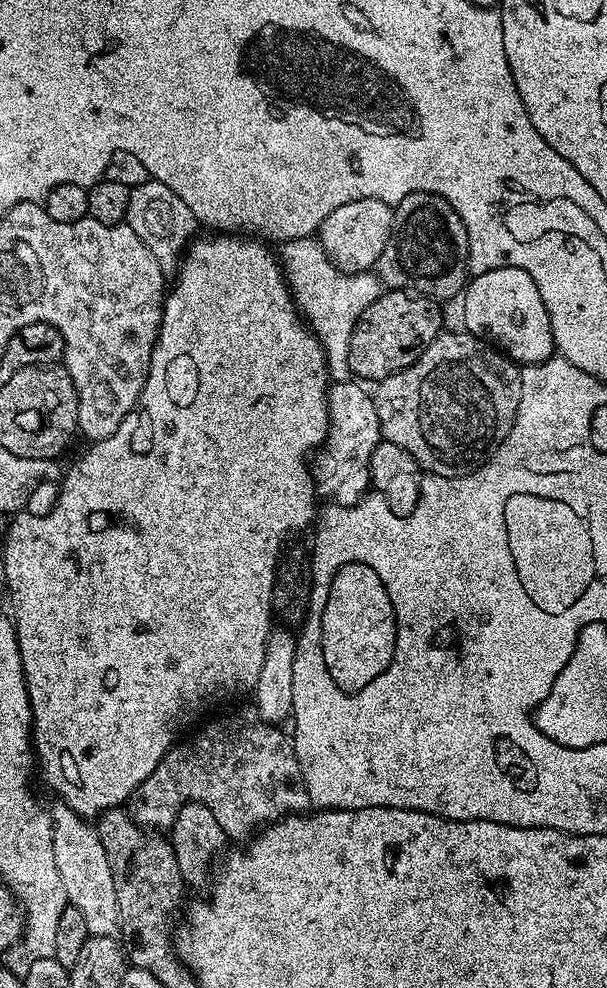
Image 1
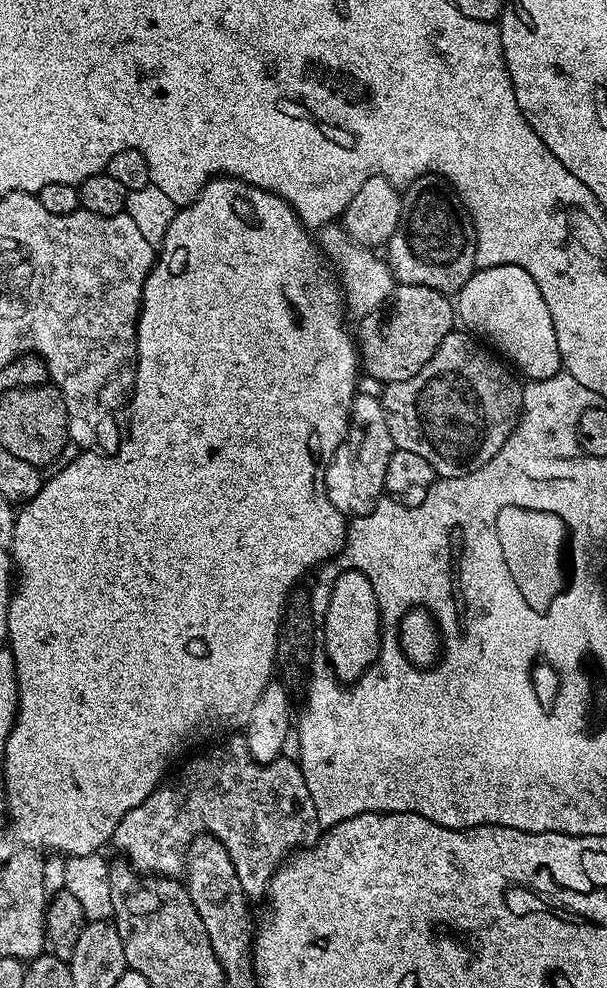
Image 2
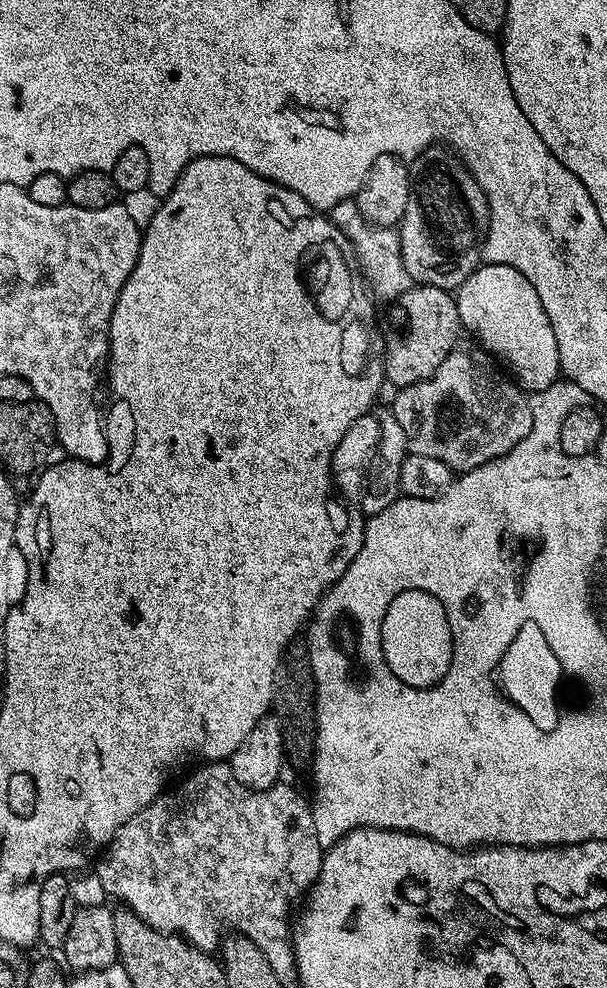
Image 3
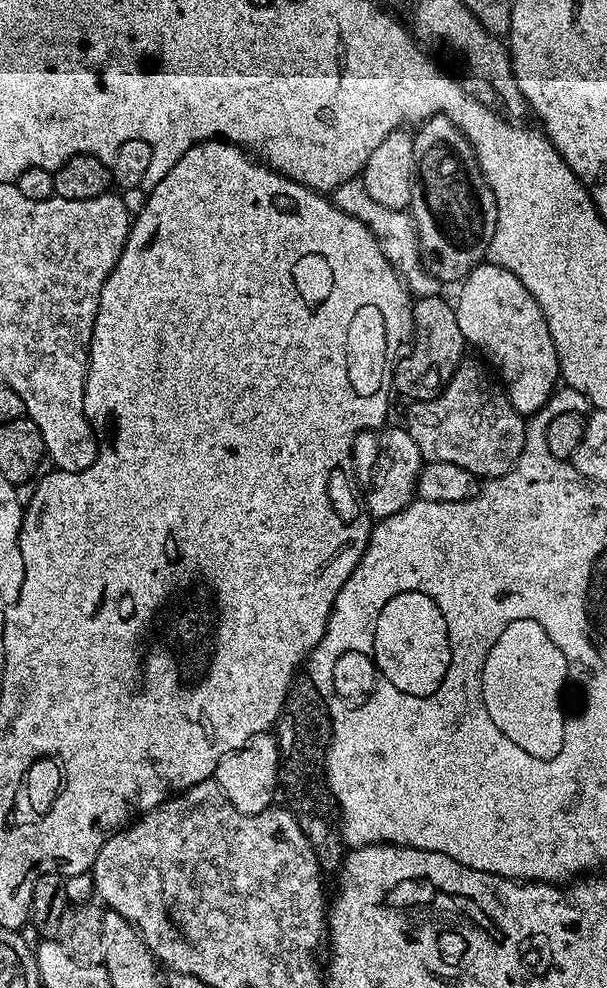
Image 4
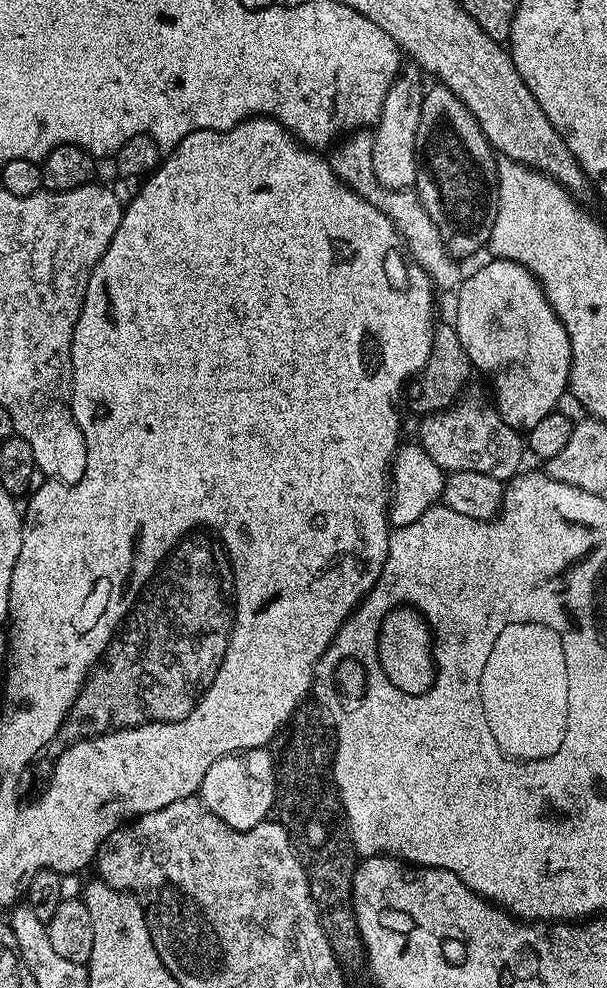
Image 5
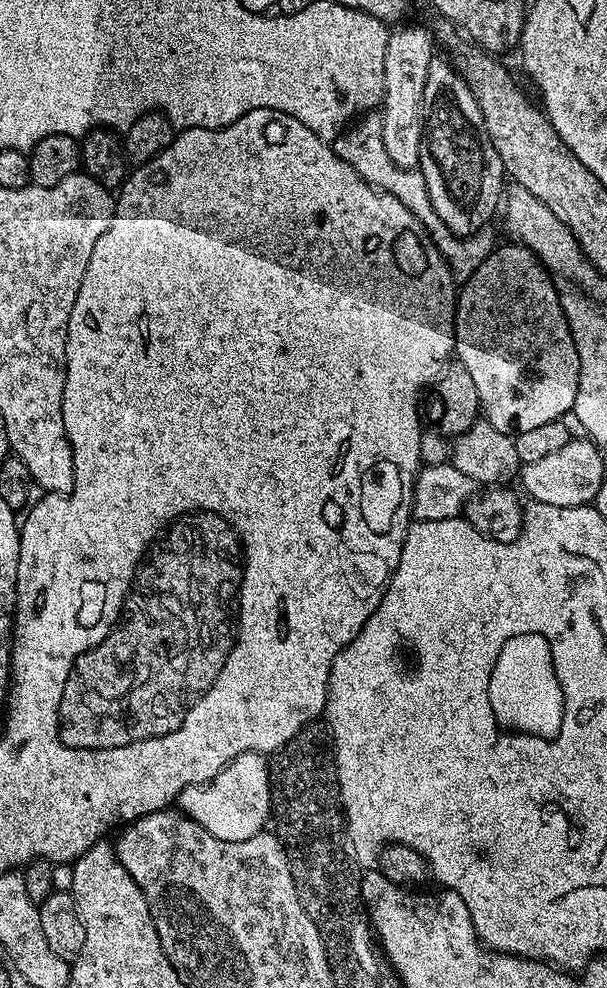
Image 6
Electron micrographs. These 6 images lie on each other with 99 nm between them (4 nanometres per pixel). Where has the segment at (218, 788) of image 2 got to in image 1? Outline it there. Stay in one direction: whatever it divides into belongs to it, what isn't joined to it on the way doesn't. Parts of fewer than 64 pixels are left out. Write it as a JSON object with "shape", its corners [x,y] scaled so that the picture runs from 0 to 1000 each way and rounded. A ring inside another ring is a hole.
{"shape":[[[427,727],[415,729],[382,729],[377,733],[349,733],[336,737],[311,753],[292,751],[254,775],[254,783],[234,791],[227,803],[231,815],[216,819],[214,825],[234,838],[245,840],[282,839],[287,828],[306,813],[338,814],[359,828],[371,847],[377,851],[407,851],[437,836],[468,829],[470,826],[501,824],[509,821],[514,809],[504,800],[498,779],[491,775],[486,756],[473,744],[461,742],[460,736],[438,733]]]}

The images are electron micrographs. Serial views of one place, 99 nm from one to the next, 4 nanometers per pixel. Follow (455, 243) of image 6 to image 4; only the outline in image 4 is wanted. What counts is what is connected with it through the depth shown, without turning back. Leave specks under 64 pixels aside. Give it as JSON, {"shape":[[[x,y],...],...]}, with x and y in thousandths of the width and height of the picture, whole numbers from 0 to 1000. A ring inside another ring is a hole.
{"shape":[[[593,180],[563,184],[563,188],[557,188],[544,196],[544,201],[550,209],[557,209],[557,213],[590,221],[590,225],[601,227],[616,236],[626,252],[636,257],[659,282],[672,288],[680,301],[727,299],[728,284],[705,276],[699,261],[692,258],[692,242],[685,236],[685,227],[679,224],[677,214],[664,211],[643,213],[643,209],[628,209],[624,204],[616,204],[616,200],[610,200],[603,192],[598,181]]]}

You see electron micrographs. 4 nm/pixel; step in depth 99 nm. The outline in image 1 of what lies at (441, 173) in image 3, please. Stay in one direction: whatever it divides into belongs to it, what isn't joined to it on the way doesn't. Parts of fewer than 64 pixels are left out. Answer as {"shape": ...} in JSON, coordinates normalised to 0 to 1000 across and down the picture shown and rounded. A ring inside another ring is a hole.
{"shape":[[[684,194],[669,200],[662,200],[662,204],[651,207],[646,216],[646,236],[636,245],[636,253],[629,253],[629,257],[626,258],[623,278],[634,293],[657,294],[661,296],[685,296],[692,300],[707,300],[710,304],[720,306],[730,306],[741,302],[748,302],[750,299],[763,297],[774,282],[774,276],[771,273],[771,238],[768,237],[768,229],[761,229],[761,221],[755,221],[748,209],[741,209],[741,204],[735,204],[735,200],[717,198],[707,194]]]}

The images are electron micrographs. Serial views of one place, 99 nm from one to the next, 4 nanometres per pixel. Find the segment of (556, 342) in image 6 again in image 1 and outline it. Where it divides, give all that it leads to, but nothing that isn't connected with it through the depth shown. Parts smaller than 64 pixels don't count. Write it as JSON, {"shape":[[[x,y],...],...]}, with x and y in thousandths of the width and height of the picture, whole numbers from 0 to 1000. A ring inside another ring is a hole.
{"shape":[[[822,271],[807,273],[801,277],[778,279],[763,298],[768,300],[768,332],[774,339],[809,348],[812,352],[829,356],[839,364],[857,370],[885,368],[913,359],[906,318],[900,318],[900,310],[893,307],[893,298],[886,298],[886,289],[867,273]]]}

